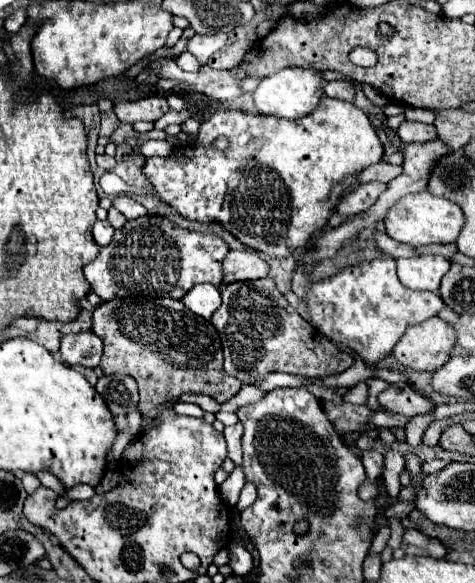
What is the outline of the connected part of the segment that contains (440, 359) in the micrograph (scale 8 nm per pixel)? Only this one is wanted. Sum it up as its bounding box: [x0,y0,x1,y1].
[391,316,453,372]

